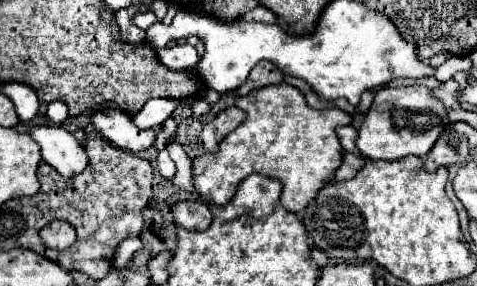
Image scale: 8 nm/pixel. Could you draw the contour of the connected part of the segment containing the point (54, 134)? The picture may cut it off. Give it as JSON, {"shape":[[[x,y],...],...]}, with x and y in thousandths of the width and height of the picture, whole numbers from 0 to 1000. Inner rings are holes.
{"shape":[[[40,430],[38,462],[57,462],[86,517],[86,545],[90,559],[111,580],[128,615],[153,622],[157,608],[174,601],[182,580],[182,538],[170,510],[170,497],[140,462],[128,441],[57,441],[57,434]]]}

